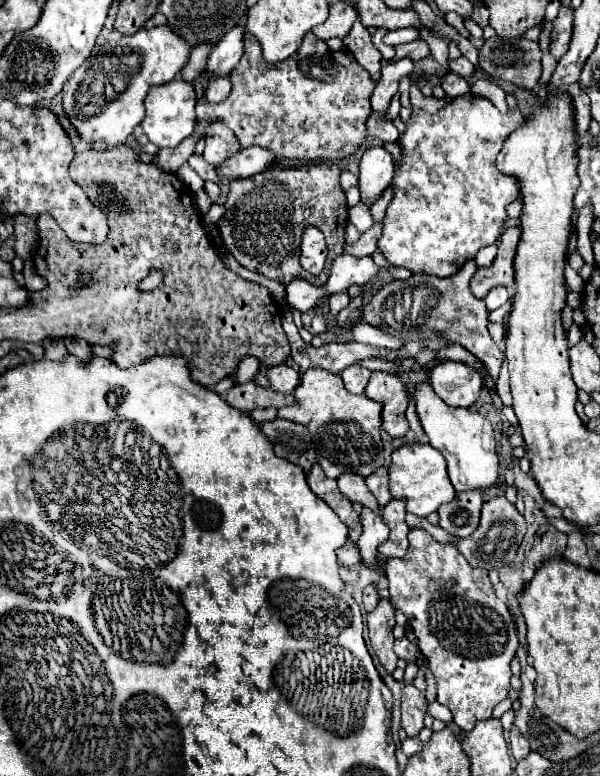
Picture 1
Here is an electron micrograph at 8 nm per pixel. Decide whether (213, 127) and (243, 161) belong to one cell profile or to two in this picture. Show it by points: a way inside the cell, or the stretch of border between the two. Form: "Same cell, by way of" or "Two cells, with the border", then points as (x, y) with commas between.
Two cells, with the border (215, 167), (217, 165), (222, 164), (222, 162), (227, 161), (227, 159), (231, 158), (233, 155), (236, 155), (236, 152), (239, 152), (241, 149)

